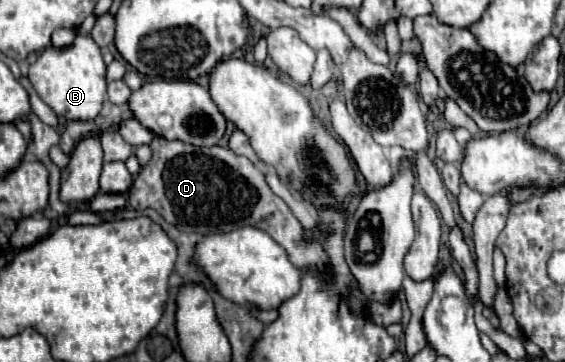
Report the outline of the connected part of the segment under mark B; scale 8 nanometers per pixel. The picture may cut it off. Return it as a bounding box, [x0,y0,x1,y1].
[28,35,106,121]

